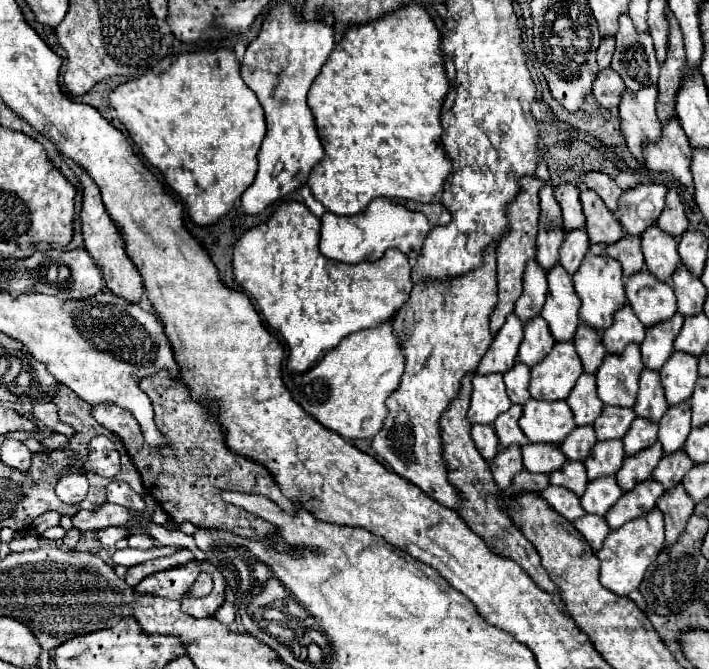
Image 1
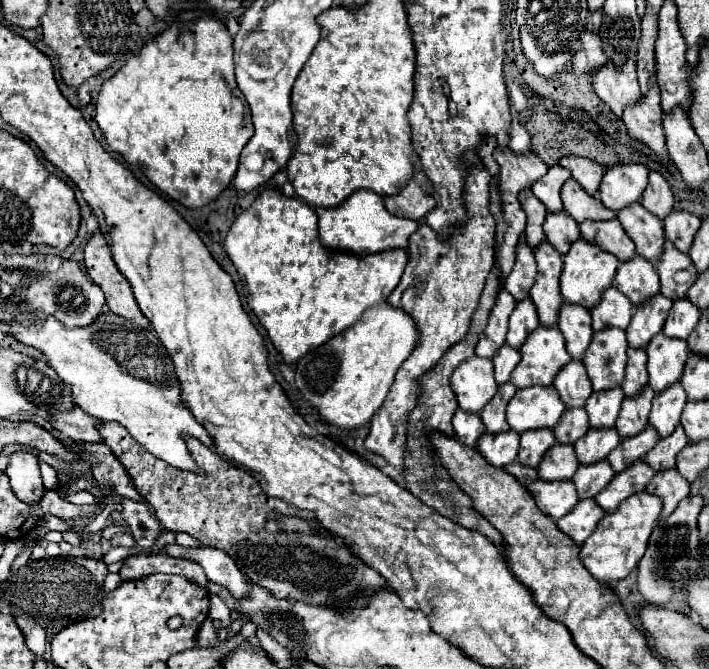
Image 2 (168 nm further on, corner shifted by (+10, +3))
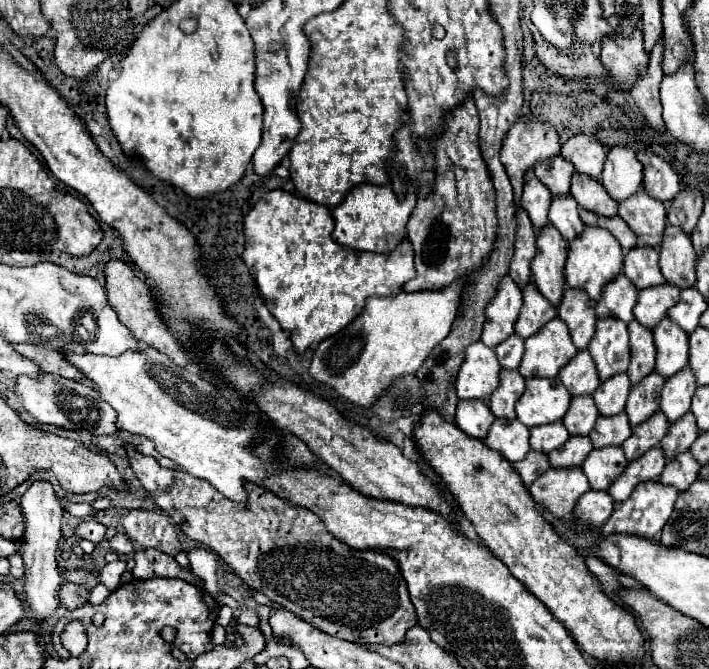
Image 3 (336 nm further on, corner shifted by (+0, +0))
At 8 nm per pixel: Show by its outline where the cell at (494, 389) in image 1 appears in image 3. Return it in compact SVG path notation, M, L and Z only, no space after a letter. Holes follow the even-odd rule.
M483 342L471 344L457 374L457 396L461 400L479 398L487 402L491 392L499 386L499 370L501 366L493 348Z

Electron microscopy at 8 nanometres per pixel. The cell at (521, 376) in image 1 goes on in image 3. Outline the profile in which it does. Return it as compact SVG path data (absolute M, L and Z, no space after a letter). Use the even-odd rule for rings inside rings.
M511 334L507 340L503 340L495 348L495 354L503 368L507 368L507 370L519 368L521 358L523 358L523 338L519 338L517 334Z

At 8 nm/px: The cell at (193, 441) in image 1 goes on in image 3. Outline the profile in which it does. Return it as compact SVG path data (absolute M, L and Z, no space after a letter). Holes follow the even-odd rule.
M127 446L127 458L143 488L151 494L161 510L165 510L175 524L193 540L211 548L229 572L239 576L249 588L263 592L273 602L283 604L295 616L307 620L321 632L335 638L357 644L399 644L405 640L409 628L417 624L415 608L409 600L409 592L395 558L377 550L353 550L327 532L323 520L307 508L285 508L285 500L275 496L263 486L249 486L249 504L227 500L209 482L195 478L187 472L161 468L155 458L137 454L133 446Z

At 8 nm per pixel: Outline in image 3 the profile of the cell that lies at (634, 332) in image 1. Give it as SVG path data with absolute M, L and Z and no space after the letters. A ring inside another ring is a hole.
M619 274L615 280L611 280L609 284L605 284L603 294L595 306L597 318L619 318L623 322L631 322L633 316L633 306L637 302L637 288L635 284L631 284L631 280L627 280L627 276Z

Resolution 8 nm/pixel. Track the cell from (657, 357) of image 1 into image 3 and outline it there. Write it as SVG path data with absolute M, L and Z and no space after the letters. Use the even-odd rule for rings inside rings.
M669 282L639 290L639 298L633 308L633 312L637 314L637 320L643 326L653 328L663 318L667 318L667 310L677 304L679 292L681 288L675 288L675 284L669 284Z

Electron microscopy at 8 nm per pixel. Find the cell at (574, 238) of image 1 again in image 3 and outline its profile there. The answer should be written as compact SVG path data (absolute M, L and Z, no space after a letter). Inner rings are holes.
M571 194L565 196L553 196L551 200L551 208L549 208L549 222L565 236L567 242L575 240L585 224L579 218L579 204L575 202L575 198Z

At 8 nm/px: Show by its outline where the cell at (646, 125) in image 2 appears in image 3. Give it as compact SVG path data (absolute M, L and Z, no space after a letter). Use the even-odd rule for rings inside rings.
M659 38L649 54L649 64L645 74L639 76L639 80L631 88L631 96L635 104L641 108L649 124L659 132L665 130L665 124L661 118L661 102L659 102L659 84L663 80L661 54L663 54L663 40Z

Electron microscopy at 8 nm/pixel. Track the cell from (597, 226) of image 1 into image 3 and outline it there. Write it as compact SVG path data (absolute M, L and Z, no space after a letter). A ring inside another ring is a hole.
M573 172L571 176L571 196L579 202L581 208L591 210L599 216L615 216L617 202L605 192L599 180L591 180L591 176L583 176L581 172Z

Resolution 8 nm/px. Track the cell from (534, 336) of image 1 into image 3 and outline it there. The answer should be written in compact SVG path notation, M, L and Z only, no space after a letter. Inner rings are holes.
M529 282L523 288L523 306L515 322L515 334L521 338L529 338L555 316L557 308L549 300L545 300L545 296L537 290L533 282Z

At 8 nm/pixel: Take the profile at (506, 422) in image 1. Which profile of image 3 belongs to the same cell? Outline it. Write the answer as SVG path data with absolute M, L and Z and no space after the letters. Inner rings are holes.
M501 370L499 388L491 394L489 408L497 418L515 418L515 402L525 390L525 378L517 370Z

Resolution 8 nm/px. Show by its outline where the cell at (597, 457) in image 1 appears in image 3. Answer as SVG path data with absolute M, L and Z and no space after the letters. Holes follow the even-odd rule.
M621 412L619 416L599 416L595 428L589 434L593 448L621 446L629 436L631 436L631 426L625 412Z

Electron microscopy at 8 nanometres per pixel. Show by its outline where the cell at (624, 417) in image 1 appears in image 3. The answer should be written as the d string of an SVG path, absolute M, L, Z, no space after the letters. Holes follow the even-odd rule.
M625 374L611 376L609 380L603 380L593 394L599 414L601 416L615 416L615 414L623 412L629 390L631 390L631 382Z

